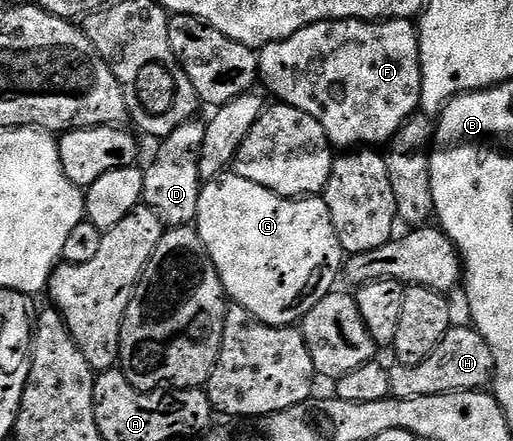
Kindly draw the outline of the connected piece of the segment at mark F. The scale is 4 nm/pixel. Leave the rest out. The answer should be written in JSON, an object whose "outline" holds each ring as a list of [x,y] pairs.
{"outline":[[[403,17],[391,21],[320,21],[305,25],[287,39],[264,45],[257,53],[257,71],[260,84],[265,84],[280,104],[307,111],[311,119],[319,119],[329,144],[341,151],[388,146],[421,108],[423,75],[417,25]]]}

